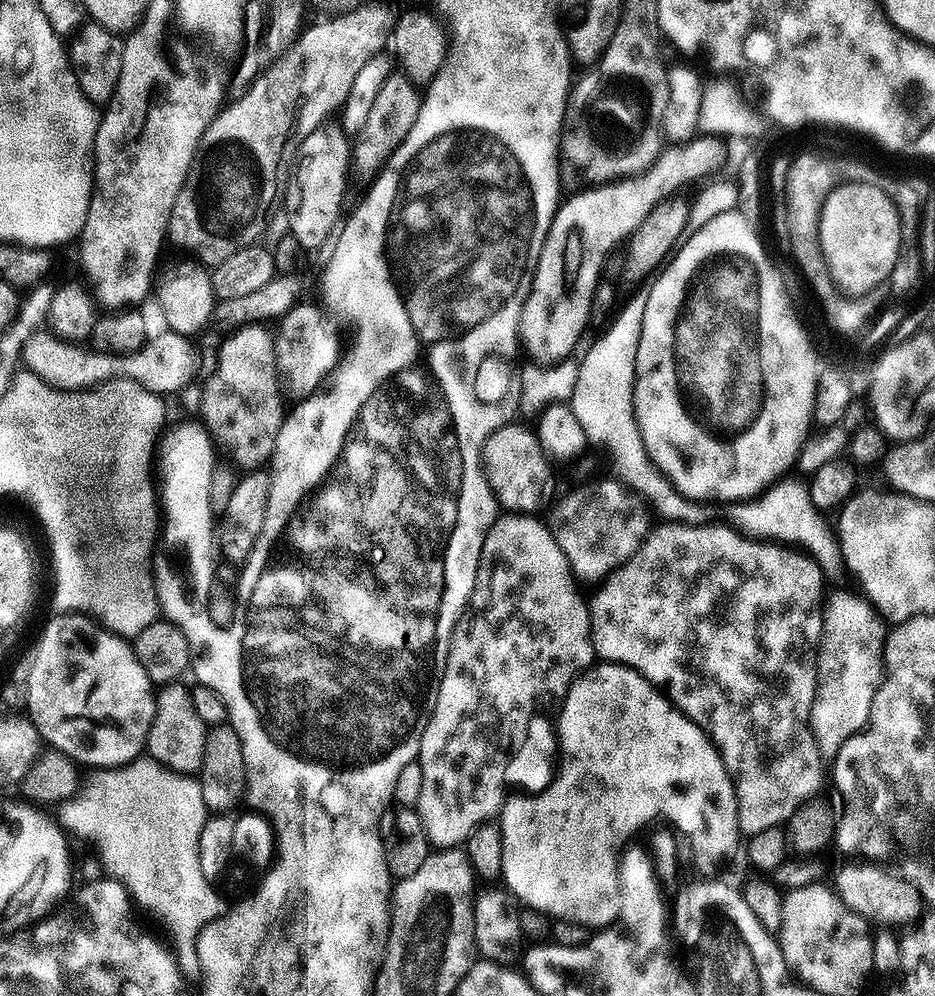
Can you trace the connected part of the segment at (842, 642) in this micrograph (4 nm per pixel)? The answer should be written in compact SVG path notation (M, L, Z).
M832 592L826 596L824 633L819 644L819 690L811 713L811 732L824 758L838 754L839 747L869 723L873 715L874 694L880 689L884 675L884 638L886 621L863 595L852 592Z

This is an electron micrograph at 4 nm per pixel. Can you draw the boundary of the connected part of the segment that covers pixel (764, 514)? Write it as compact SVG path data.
M783 477L757 497L744 501L750 515L751 533L776 542L789 544L808 553L827 577L843 571L844 556L835 529L825 519L825 513L812 502L810 487L803 480Z

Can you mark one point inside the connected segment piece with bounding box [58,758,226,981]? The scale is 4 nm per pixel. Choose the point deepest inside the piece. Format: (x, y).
(132, 813)

